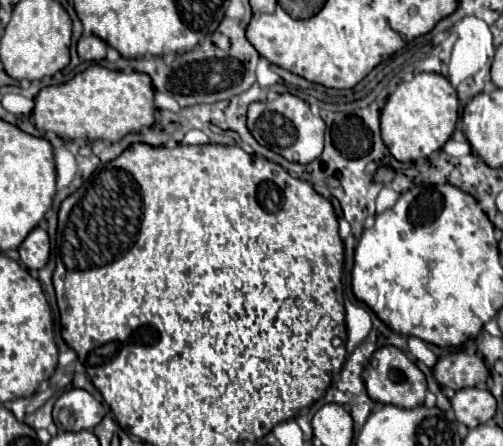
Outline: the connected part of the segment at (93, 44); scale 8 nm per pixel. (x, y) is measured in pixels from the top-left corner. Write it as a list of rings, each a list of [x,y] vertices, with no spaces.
[[[84,34],[78,40],[78,56],[82,60],[90,60],[90,62],[100,62],[106,58],[106,42],[100,40],[94,34]]]

